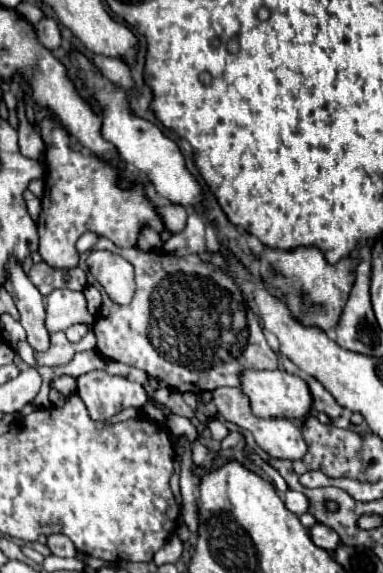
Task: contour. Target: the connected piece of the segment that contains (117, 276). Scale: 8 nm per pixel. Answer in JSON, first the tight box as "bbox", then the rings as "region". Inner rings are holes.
{"bbox":[89,251,135,303],"region":[[[93,251],[89,257],[89,273],[101,283],[105,293],[115,303],[129,303],[135,287],[133,285],[133,267],[121,255],[111,255],[109,251]]]}

